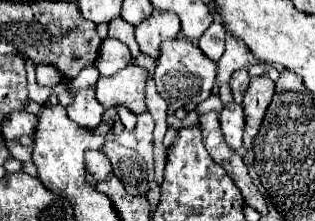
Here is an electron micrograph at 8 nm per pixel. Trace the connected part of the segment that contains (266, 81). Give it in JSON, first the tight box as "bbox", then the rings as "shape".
{"bbox":[243,75,275,149],"shape":[[[261,75],[261,77],[253,77],[247,91],[245,91],[243,111],[245,111],[247,127],[245,127],[245,135],[243,135],[243,145],[247,149],[251,147],[253,137],[259,131],[265,109],[271,103],[271,97],[273,97],[273,89],[275,89],[275,83],[267,75]]]}

